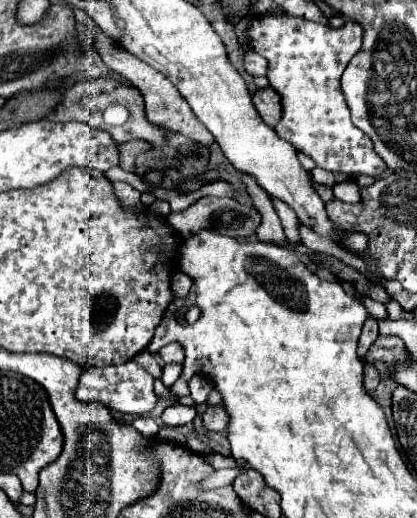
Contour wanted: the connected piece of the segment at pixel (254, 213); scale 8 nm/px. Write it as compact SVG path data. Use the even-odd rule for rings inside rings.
M204 196L200 198L196 204L192 204L190 208L186 208L184 212L170 212L168 214L168 222L172 228L176 228L180 234L184 234L186 238L190 234L196 234L198 230L202 228L208 228L208 230L214 230L218 234L224 234L224 236L232 236L232 238L246 238L250 234L256 232L256 228L262 224L262 216L256 208L252 206L246 206L242 202L238 202L236 198L216 198L216 196Z

